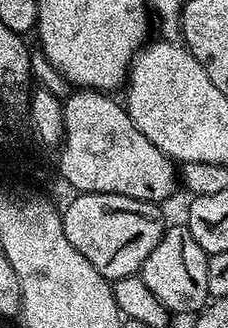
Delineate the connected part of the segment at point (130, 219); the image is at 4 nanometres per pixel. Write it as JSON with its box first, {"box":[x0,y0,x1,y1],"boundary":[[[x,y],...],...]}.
{"box":[61,192,167,282],"boundary":[[[83,192],[72,198],[61,218],[67,242],[110,282],[138,275],[143,262],[147,262],[147,254],[159,246],[167,227],[166,221],[161,221],[162,209],[114,192]]]}

